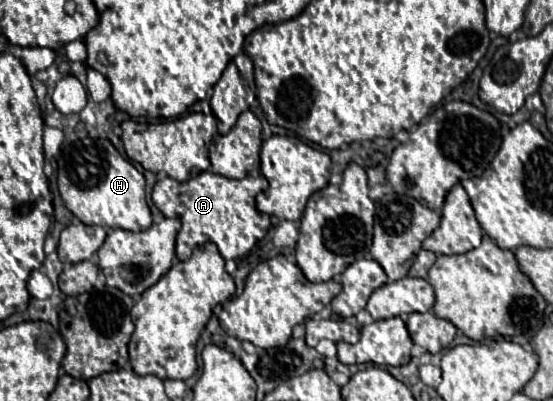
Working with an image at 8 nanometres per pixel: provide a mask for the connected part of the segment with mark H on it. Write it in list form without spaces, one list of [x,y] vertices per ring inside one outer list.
[[[81,139],[63,145],[57,169],[59,193],[65,207],[85,225],[145,231],[153,223],[145,199],[145,177],[107,139]]]

